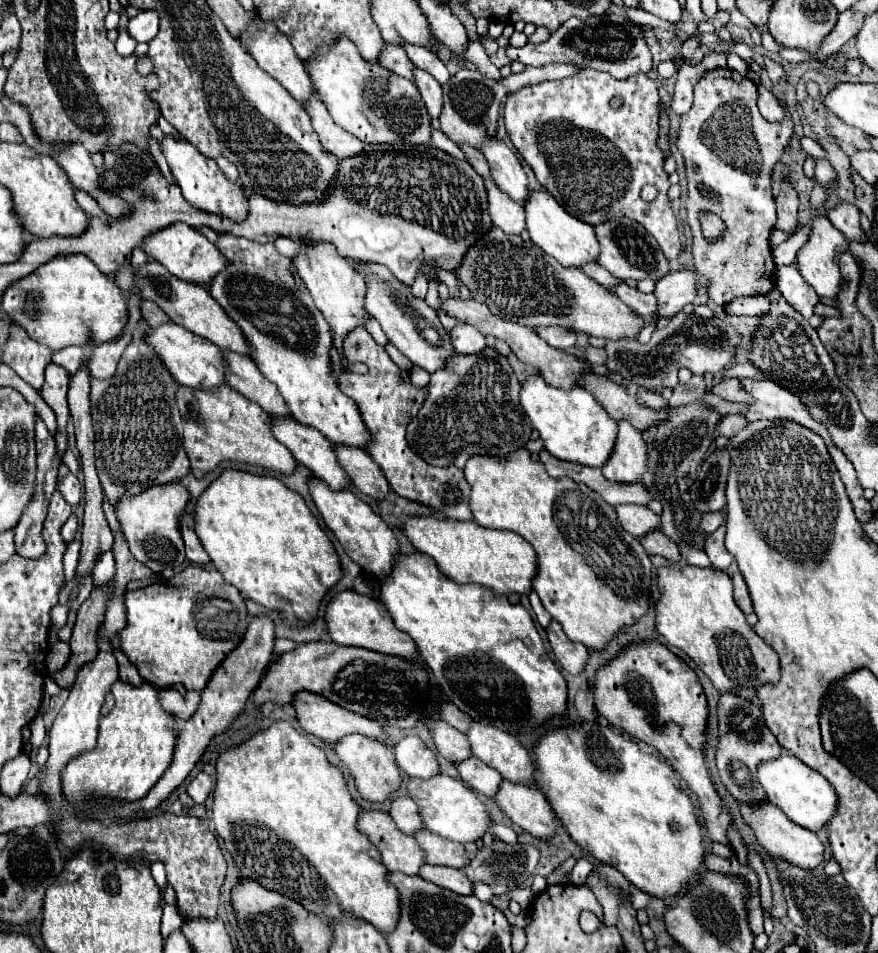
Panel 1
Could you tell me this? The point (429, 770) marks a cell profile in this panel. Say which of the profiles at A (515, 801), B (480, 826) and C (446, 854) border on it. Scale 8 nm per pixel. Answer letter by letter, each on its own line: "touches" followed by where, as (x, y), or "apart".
A: apart
B: touches (424, 778)
C: apart

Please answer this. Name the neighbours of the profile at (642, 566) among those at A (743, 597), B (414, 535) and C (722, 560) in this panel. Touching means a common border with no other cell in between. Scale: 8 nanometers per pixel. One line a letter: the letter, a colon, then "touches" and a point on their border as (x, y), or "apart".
A: apart
B: touches (519, 536)
C: apart

